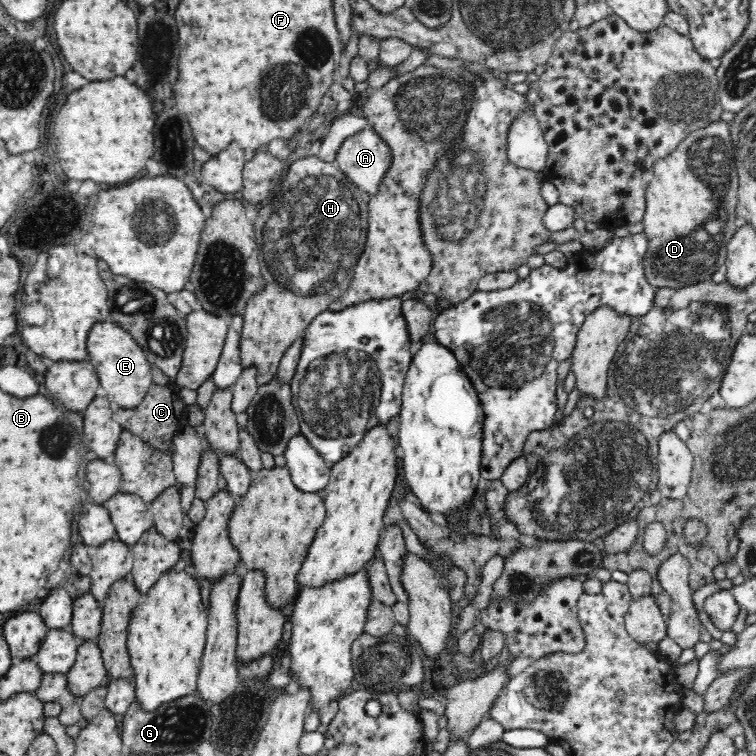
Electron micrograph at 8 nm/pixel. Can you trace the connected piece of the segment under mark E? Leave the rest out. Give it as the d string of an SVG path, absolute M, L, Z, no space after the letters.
M110 322L96 324L96 328L92 328L92 336L88 336L88 354L110 402L118 404L120 409L132 409L144 400L153 384L152 365L146 359L142 347L127 330Z

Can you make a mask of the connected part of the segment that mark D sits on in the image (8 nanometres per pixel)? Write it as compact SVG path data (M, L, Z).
M716 120L691 132L663 160L654 166L654 176L646 186L646 210L642 220L643 233L648 237L648 254L644 260L644 274L650 285L658 288L685 287L700 281L708 281L725 264L728 241L746 222L736 216L738 202L738 173L735 152L728 122Z

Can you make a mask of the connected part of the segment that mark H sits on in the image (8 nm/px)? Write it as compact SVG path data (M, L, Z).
M319 156L295 161L289 167L286 179L281 182L280 190L264 203L253 221L266 286L248 300L242 312L239 359L243 368L254 366L258 386L264 386L274 378L280 359L316 316L345 295L365 247L369 227L368 203L362 199L362 190L352 184L337 166L336 162L324 162Z

